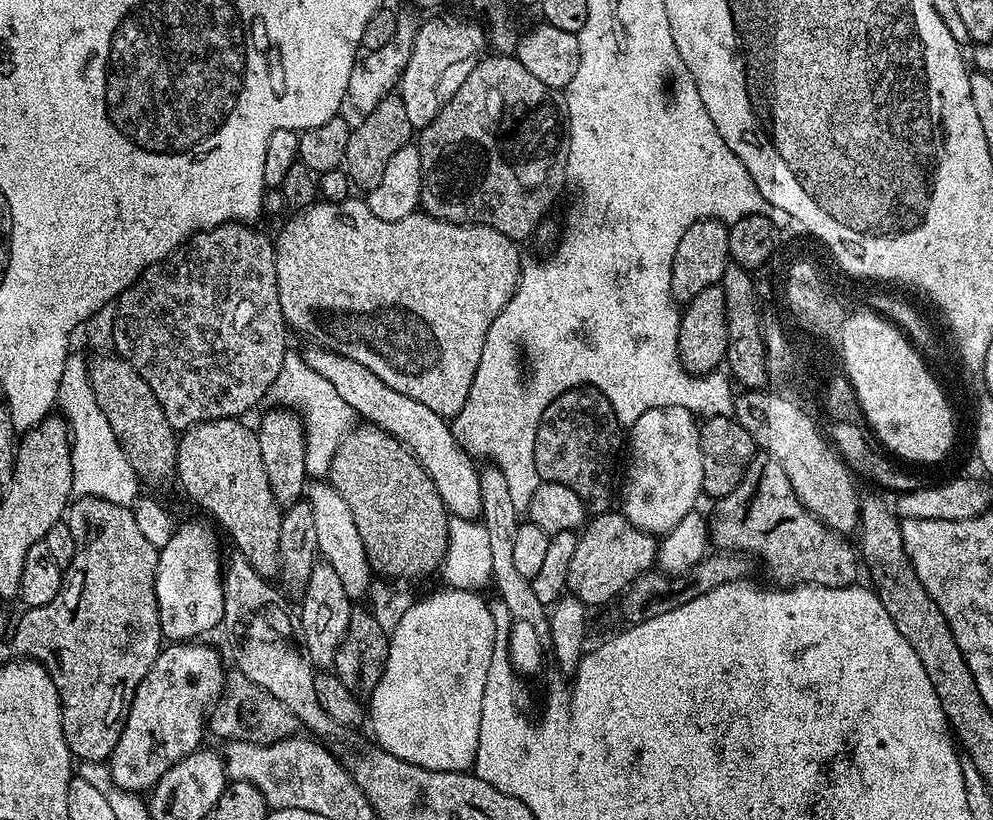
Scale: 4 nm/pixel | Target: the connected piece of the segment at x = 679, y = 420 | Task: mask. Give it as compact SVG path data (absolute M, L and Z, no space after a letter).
M662 406L661 408L655 408L654 410L646 410L646 414L642 414L642 418L638 418L638 422L634 422L630 426L630 432L632 432L632 440L630 436L630 443L627 445L626 448L626 464L628 460L628 477L623 477L622 480L622 496L624 492L624 505L622 505L622 511L624 513L624 517L626 517L631 524L634 526L638 526L638 530L642 530L643 532L650 532L653 534L667 534L672 532L677 526L678 522L682 522L682 518L686 518L686 514L690 514L694 509L697 507L696 499L701 499L702 496L702 450L700 449L700 429L698 427L698 420L697 417L692 415L690 410L686 410L682 406Z

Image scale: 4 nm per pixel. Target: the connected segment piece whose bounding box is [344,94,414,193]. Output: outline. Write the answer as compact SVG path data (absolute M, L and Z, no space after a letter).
M398 94L382 98L382 102L378 102L378 106L374 106L374 110L361 120L364 121L360 125L357 123L350 134L344 164L353 185L367 193L374 190L378 182L382 182L382 174L385 173L390 158L394 158L394 154L398 154L398 150L402 150L402 146L406 146L413 139L414 130L410 126L406 106Z

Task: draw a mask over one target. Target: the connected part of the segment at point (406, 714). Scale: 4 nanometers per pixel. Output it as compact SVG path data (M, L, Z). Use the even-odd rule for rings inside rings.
M449 587L444 591L448 592L436 592L433 594L433 596L426 597L425 600L417 599L415 603L413 603L412 608L410 610L406 610L406 614L402 614L402 622L398 622L396 629L390 633L390 639L388 641L388 657L386 658L386 670L382 674L382 678L378 682L378 686L374 691L372 691L370 697L370 703L372 703L372 705L370 703L367 705L366 712L370 717L370 724L372 720L372 732L374 735L376 735L375 743L379 745L379 747L383 748L385 752L394 754L398 758L402 758L414 766L422 766L426 770L438 770L439 772L468 772L476 762L476 751L478 750L478 734L480 733L480 723L482 722L482 694L486 690L486 674L490 670L490 658L492 657L492 647L494 646L494 618L488 609L488 600L485 599L485 597L480 597L483 595L481 595L479 591L453 587Z

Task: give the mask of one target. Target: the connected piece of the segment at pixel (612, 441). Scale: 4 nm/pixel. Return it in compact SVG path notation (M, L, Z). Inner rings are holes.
M571 388L561 396L554 396L550 406L540 419L540 425L534 438L534 466L538 470L541 481L558 482L558 486L566 486L582 498L585 509L589 513L599 514L607 512L613 507L612 495L618 492L618 476L616 480L616 463L621 463L622 449L626 440L620 437L622 425L614 414L614 406L610 406L608 399L597 392L595 388Z

